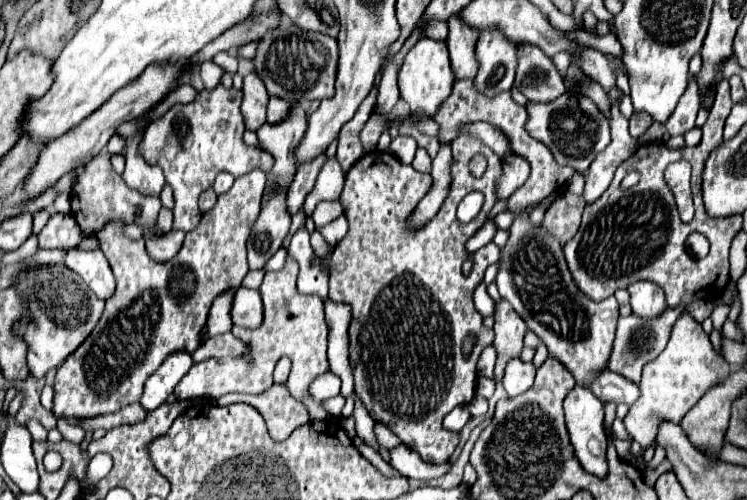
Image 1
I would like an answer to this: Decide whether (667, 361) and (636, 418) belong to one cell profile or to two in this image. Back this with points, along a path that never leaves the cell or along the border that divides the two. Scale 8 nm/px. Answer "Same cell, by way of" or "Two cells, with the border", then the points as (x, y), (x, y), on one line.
Same cell, by way of (661, 394)

